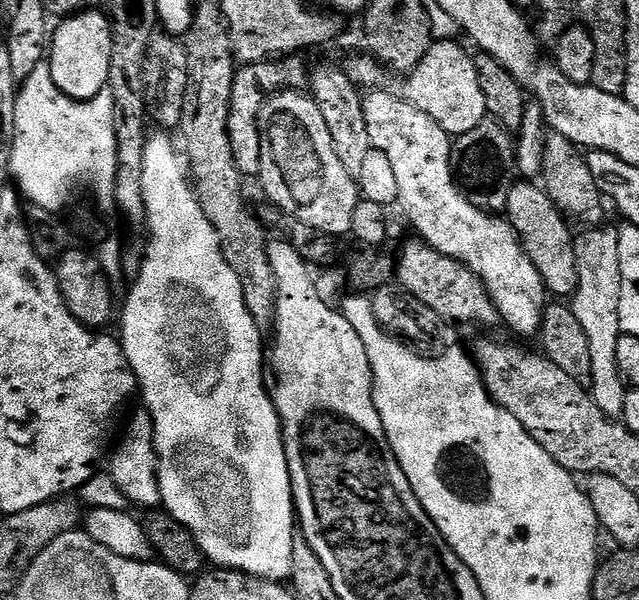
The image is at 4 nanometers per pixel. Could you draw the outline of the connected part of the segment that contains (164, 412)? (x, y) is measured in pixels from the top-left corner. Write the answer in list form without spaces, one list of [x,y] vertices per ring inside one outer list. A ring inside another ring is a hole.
[[[151,134],[151,135],[148,135],[148,138],[147,138],[147,145],[146,145],[146,146],[145,146],[145,162],[144,162],[144,163],[143,163],[143,197],[144,197],[144,198],[145,198],[145,204],[146,204],[146,206],[147,206],[147,223],[146,223],[146,227],[147,227],[147,228],[148,228],[148,229],[150,229],[150,228],[151,228],[151,241],[149,241],[149,242],[148,242],[148,244],[145,244],[145,255],[144,255],[144,258],[143,258],[143,267],[142,267],[142,268],[140,268],[140,269],[139,269],[139,274],[138,274],[138,276],[136,276],[136,277],[134,277],[134,280],[133,280],[133,283],[132,283],[132,284],[135,284],[135,285],[133,285],[133,286],[132,286],[132,288],[131,288],[131,293],[129,293],[129,294],[128,294],[128,296],[127,296],[127,305],[125,305],[125,306],[124,306],[124,308],[123,308],[123,305],[122,305],[122,308],[121,308],[121,320],[122,320],[122,316],[123,316],[123,336],[122,336],[122,335],[121,335],[121,343],[122,343],[122,345],[123,345],[123,352],[124,352],[124,354],[126,354],[126,356],[127,356],[127,361],[128,361],[128,362],[130,362],[130,364],[131,364],[131,368],[132,368],[132,370],[133,370],[133,371],[134,371],[134,372],[135,372],[135,379],[136,379],[136,381],[137,381],[137,388],[138,388],[138,391],[139,391],[139,392],[140,392],[140,393],[141,393],[141,396],[142,396],[142,392],[143,392],[143,400],[144,400],[144,402],[145,402],[145,403],[147,403],[147,404],[144,404],[144,405],[145,405],[145,408],[146,408],[146,411],[148,411],[148,412],[150,412],[150,413],[151,413],[151,421],[152,421],[152,422],[153,422],[153,426],[154,426],[154,427],[155,427],[155,454],[156,454],[156,456],[158,456],[158,457],[159,457],[159,489],[160,489],[160,490],[161,490],[161,498],[162,498],[162,499],[163,499],[163,503],[162,503],[162,507],[163,507],[163,508],[164,508],[164,509],[166,509],[166,511],[168,511],[168,512],[170,512],[170,513],[171,513],[171,516],[172,516],[172,517],[173,517],[173,518],[177,518],[177,522],[181,522],[181,523],[182,523],[182,524],[183,524],[183,525],[185,525],[185,527],[186,527],[186,528],[188,528],[188,530],[190,530],[190,532],[192,532],[192,533],[193,533],[193,534],[194,534],[194,536],[195,536],[195,541],[197,541],[197,542],[198,542],[198,543],[199,543],[199,549],[200,549],[200,550],[202,550],[202,552],[203,552],[203,555],[204,555],[204,557],[206,557],[206,559],[207,559],[207,560],[208,560],[208,561],[210,561],[210,563],[211,563],[211,560],[212,560],[212,562],[213,562],[213,563],[212,563],[212,565],[215,565],[215,566],[218,566],[218,567],[220,567],[220,568],[236,568],[236,569],[237,569],[237,571],[238,571],[238,572],[248,572],[248,573],[249,573],[249,575],[251,575],[251,576],[260,576],[260,577],[261,577],[261,578],[265,578],[265,579],[266,579],[266,580],[277,580],[277,581],[280,581],[280,582],[283,582],[283,581],[286,581],[286,580],[287,580],[287,579],[288,579],[288,577],[290,577],[290,576],[291,576],[291,575],[292,575],[292,572],[293,572],[293,569],[294,569],[294,566],[295,566],[295,559],[294,559],[294,558],[293,558],[293,550],[294,550],[294,549],[295,549],[295,541],[296,541],[296,539],[297,539],[297,513],[296,513],[296,510],[295,510],[295,493],[294,493],[294,491],[293,491],[293,485],[292,485],[292,483],[291,483],[291,471],[290,471],[290,470],[289,470],[289,466],[288,466],[288,465],[287,465],[287,450],[286,450],[286,447],[285,447],[285,445],[284,445],[284,442],[283,442],[283,426],[282,426],[282,424],[280,424],[280,423],[279,423],[279,411],[277,411],[277,410],[276,410],[276,408],[275,408],[275,402],[274,402],[274,399],[273,399],[273,396],[272,396],[272,393],[271,393],[271,392],[270,392],[270,391],[269,391],[269,384],[268,384],[268,381],[267,381],[267,384],[266,384],[266,382],[265,382],[265,381],[263,381],[263,368],[264,368],[264,372],[265,372],[265,344],[264,344],[264,348],[263,348],[263,336],[264,336],[264,333],[263,333],[263,332],[262,332],[262,331],[261,331],[261,329],[260,329],[260,327],[259,327],[259,325],[258,325],[258,324],[256,324],[256,322],[255,322],[255,319],[254,319],[254,318],[253,318],[253,314],[251,314],[251,313],[250,313],[250,312],[249,312],[249,306],[247,306],[247,305],[246,305],[246,304],[245,304],[245,294],[244,294],[244,293],[243,293],[243,283],[242,283],[242,282],[241,282],[241,281],[239,281],[239,279],[238,279],[238,278],[237,278],[237,274],[236,274],[236,273],[235,273],[235,271],[234,271],[234,270],[233,270],[233,266],[229,266],[229,262],[228,262],[228,261],[227,261],[227,259],[225,259],[225,258],[224,258],[224,256],[223,256],[223,251],[222,251],[222,250],[221,250],[221,246],[220,246],[220,245],[219,245],[219,239],[218,239],[218,238],[217,238],[217,234],[216,234],[216,233],[215,233],[215,231],[214,231],[214,230],[213,230],[213,226],[212,226],[212,225],[211,225],[211,223],[210,223],[210,222],[209,222],[209,218],[205,218],[205,210],[201,210],[201,206],[200,206],[200,205],[199,205],[199,202],[198,202],[198,200],[196,200],[196,198],[195,198],[195,189],[194,189],[194,187],[193,187],[193,184],[192,184],[192,181],[191,181],[191,180],[190,180],[190,179],[189,179],[189,168],[188,168],[188,165],[187,165],[187,164],[186,164],[186,163],[185,163],[185,160],[184,160],[184,157],[183,157],[183,156],[182,156],[182,155],[181,155],[181,152],[180,152],[180,149],[179,149],[179,152],[178,152],[178,150],[177,150],[177,149],[175,149],[175,144],[174,144],[174,142],[173,142],[173,141],[171,141],[171,140],[170,140],[170,138],[169,138],[169,137],[167,137],[167,136],[170,136],[170,135],[167,135],[167,134],[161,134],[161,135],[165,135],[165,136],[155,136],[155,134]]]

